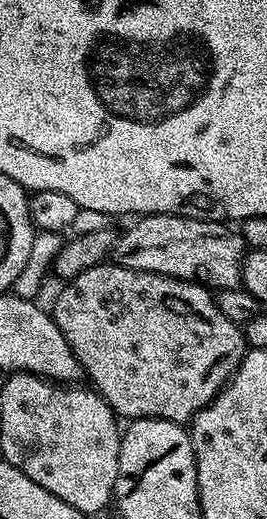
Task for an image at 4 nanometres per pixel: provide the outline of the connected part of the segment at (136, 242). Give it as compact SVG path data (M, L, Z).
M146 213L134 221L137 222L117 238L116 264L131 271L182 277L184 281L196 278L214 290L235 289L241 285L247 246L240 232L226 222L180 217L174 213Z

